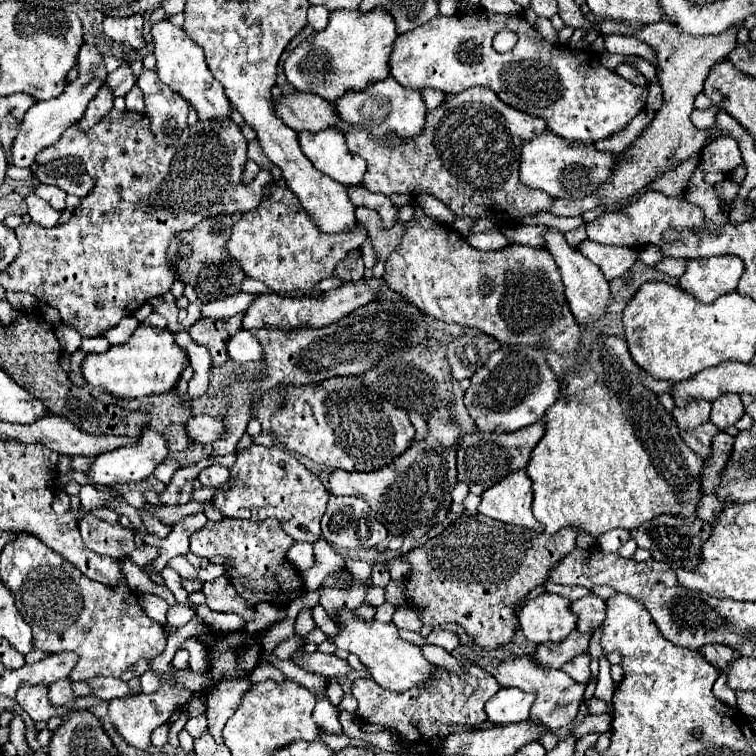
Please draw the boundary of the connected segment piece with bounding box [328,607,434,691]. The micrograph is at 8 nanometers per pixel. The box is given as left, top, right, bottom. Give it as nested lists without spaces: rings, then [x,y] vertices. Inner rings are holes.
[[[350,607],[336,609],[334,613],[330,613],[330,619],[336,623],[338,633],[328,635],[328,641],[334,643],[338,649],[358,655],[380,687],[392,691],[406,691],[410,687],[424,685],[434,677],[434,665],[424,659],[418,645],[406,643],[398,637],[398,627],[394,623],[356,619],[356,611]]]

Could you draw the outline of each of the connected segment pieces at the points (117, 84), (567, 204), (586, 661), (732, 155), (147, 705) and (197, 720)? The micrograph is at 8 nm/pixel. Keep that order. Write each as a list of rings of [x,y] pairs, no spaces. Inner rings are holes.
[[[122,61],[122,65],[116,71],[112,71],[106,81],[108,81],[108,85],[112,85],[112,91],[116,93],[116,97],[118,95],[124,97],[136,85],[136,77],[134,77],[128,61]]]
[[[584,197],[584,199],[552,199],[550,213],[552,215],[564,215],[564,217],[574,217],[582,215],[584,211],[590,211],[598,205],[596,197]]]
[[[580,653],[572,661],[564,663],[562,671],[566,671],[578,683],[588,683],[588,679],[590,679],[590,661],[592,661],[590,653]]]
[[[728,135],[714,137],[700,153],[700,165],[704,171],[720,171],[720,173],[730,173],[740,161],[740,149],[736,141]]]
[[[162,687],[156,693],[138,693],[136,697],[128,697],[128,699],[112,699],[108,705],[108,713],[110,713],[110,721],[116,729],[116,733],[134,749],[148,749],[150,743],[150,735],[156,727],[160,727],[162,723],[166,723],[170,719],[170,715],[174,713],[176,705],[184,705],[188,699],[192,697],[192,691],[186,687]]]
[[[198,715],[198,717],[190,717],[184,725],[184,729],[192,735],[192,737],[198,737],[204,733],[206,729],[206,715]]]

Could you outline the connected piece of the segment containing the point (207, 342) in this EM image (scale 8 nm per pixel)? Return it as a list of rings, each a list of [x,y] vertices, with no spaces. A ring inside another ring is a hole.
[[[242,313],[224,319],[224,325],[220,325],[222,321],[196,321],[190,329],[188,335],[202,347],[206,347],[210,351],[212,357],[212,367],[222,365],[228,355],[224,353],[224,341],[228,341],[228,337],[232,337],[232,333],[236,333],[242,327]]]

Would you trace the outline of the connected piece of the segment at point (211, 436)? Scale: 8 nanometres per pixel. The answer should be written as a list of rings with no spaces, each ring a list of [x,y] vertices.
[[[202,415],[202,417],[190,417],[184,423],[184,433],[186,437],[190,437],[192,441],[206,445],[216,441],[216,437],[220,437],[224,433],[222,427],[222,419],[220,417],[210,417],[210,415]]]

